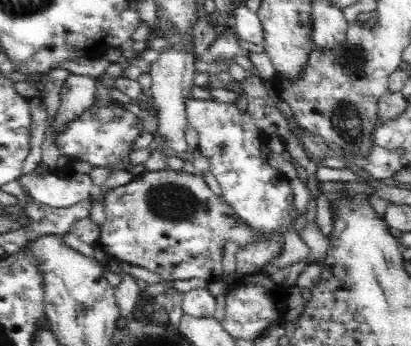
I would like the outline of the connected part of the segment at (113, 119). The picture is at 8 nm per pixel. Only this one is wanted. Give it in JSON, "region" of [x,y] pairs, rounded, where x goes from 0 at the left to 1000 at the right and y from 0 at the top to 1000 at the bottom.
{"region":[[[285,277],[285,295],[268,298],[260,306],[238,309],[221,303],[163,361],[153,384],[134,396],[134,416],[148,434],[148,448],[165,460],[187,460],[192,465],[217,468],[226,483],[263,483],[265,488],[282,477],[290,448],[297,442],[302,457],[302,486],[311,480],[309,451],[328,436],[326,408],[348,382],[341,376],[336,341],[311,312],[299,312],[290,298],[292,280]]]}

